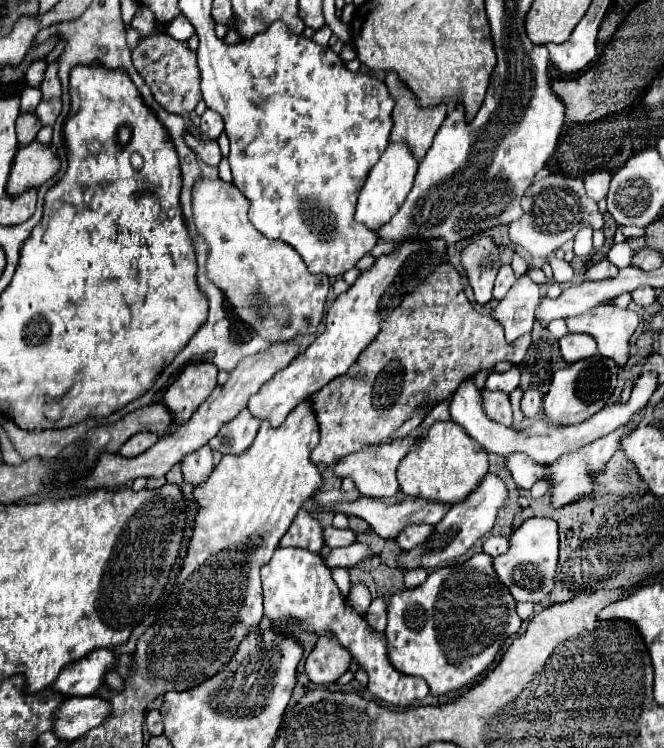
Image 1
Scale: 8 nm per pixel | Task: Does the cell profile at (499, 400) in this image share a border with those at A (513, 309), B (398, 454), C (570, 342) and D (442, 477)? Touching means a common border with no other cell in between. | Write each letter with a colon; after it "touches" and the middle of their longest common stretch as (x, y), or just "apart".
A: apart
B: apart
C: apart
D: apart

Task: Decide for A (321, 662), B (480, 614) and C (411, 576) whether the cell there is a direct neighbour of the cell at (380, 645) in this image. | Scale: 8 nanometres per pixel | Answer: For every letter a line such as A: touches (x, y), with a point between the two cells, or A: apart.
A: touches (339, 644)
B: touches (399, 670)
C: apart

